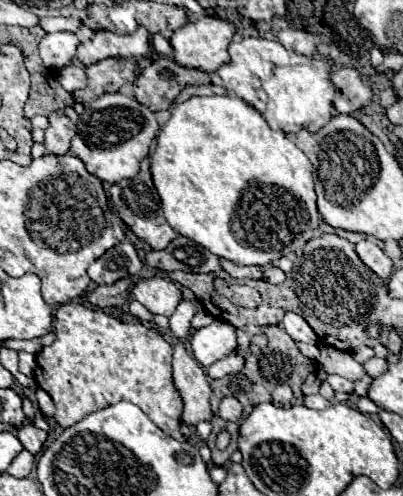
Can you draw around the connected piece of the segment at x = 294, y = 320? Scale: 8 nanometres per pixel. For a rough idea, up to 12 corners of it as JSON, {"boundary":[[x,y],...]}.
{"boundary":[[286,312],[284,330],[296,342],[318,344],[318,336],[296,312]]}

